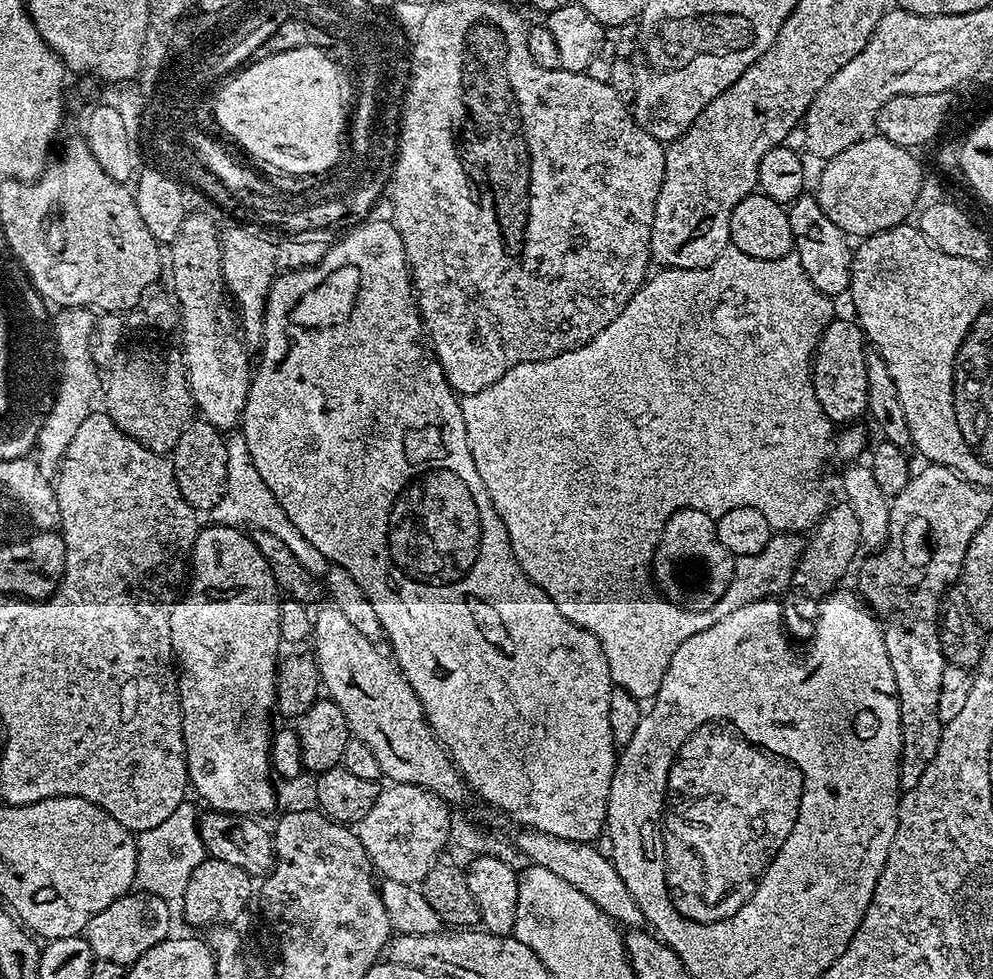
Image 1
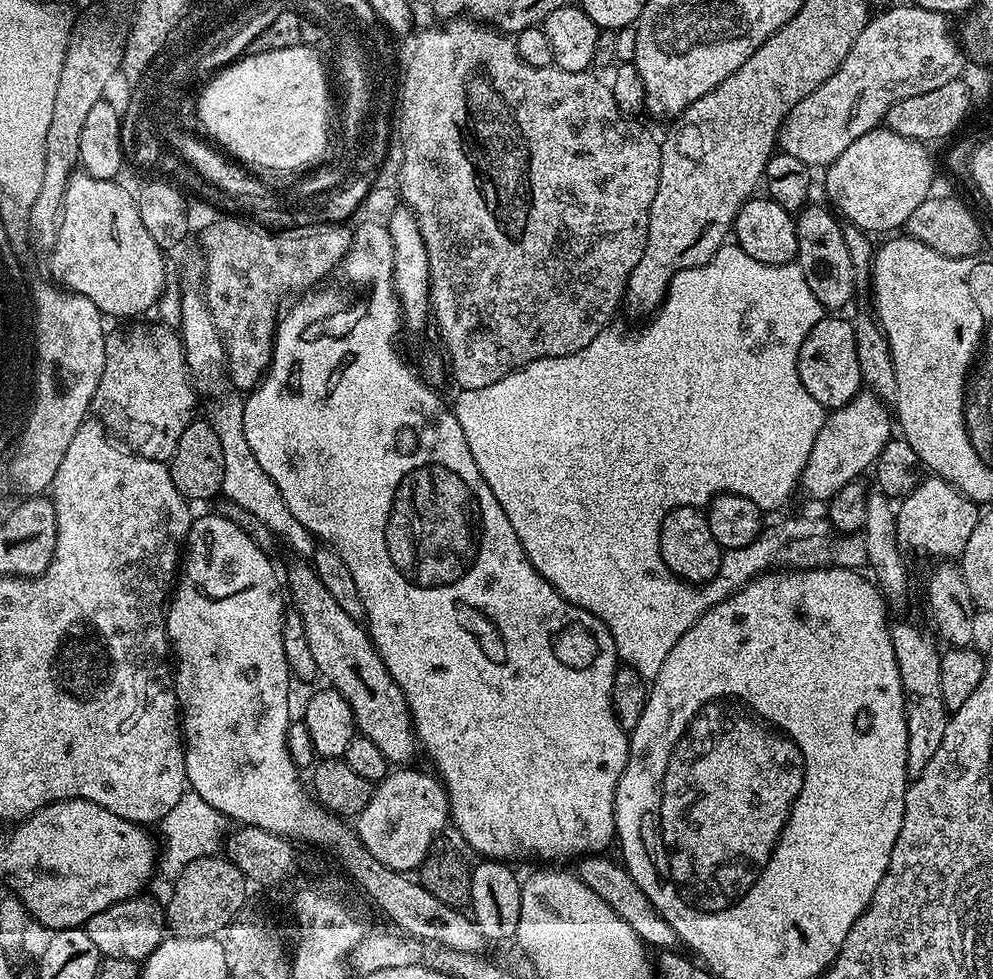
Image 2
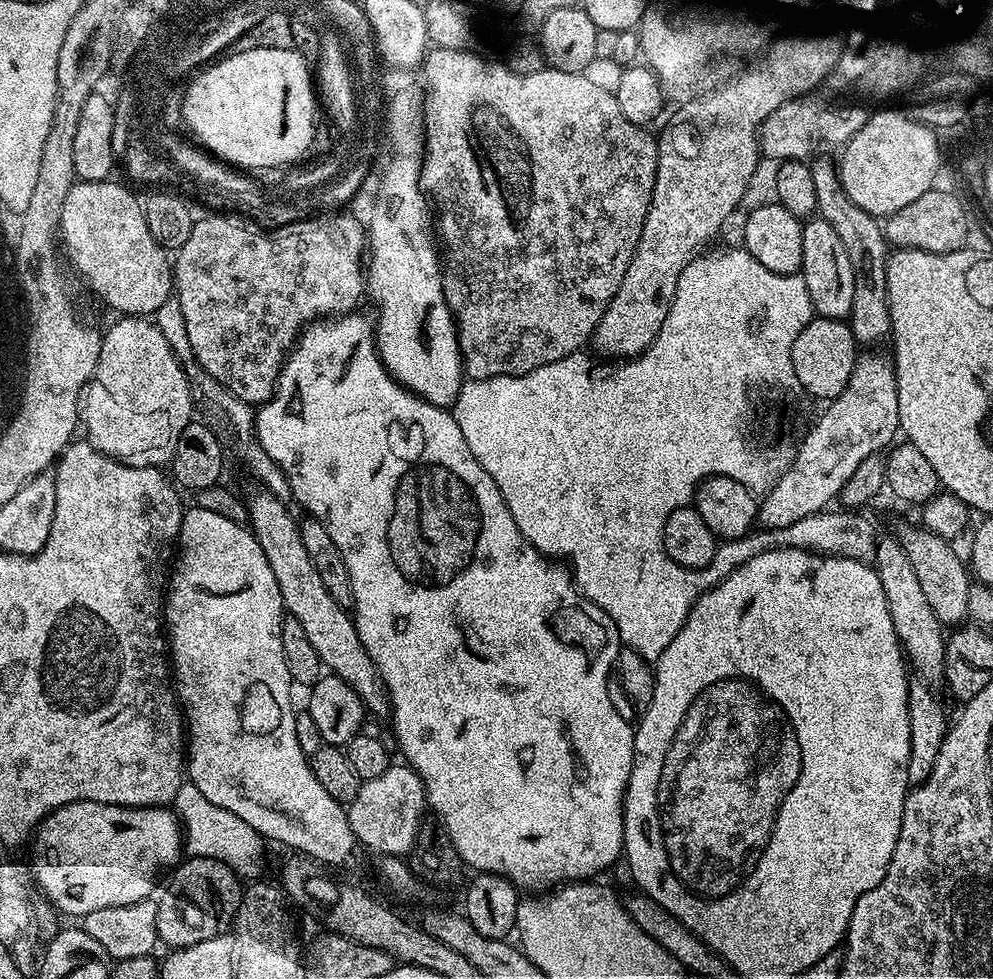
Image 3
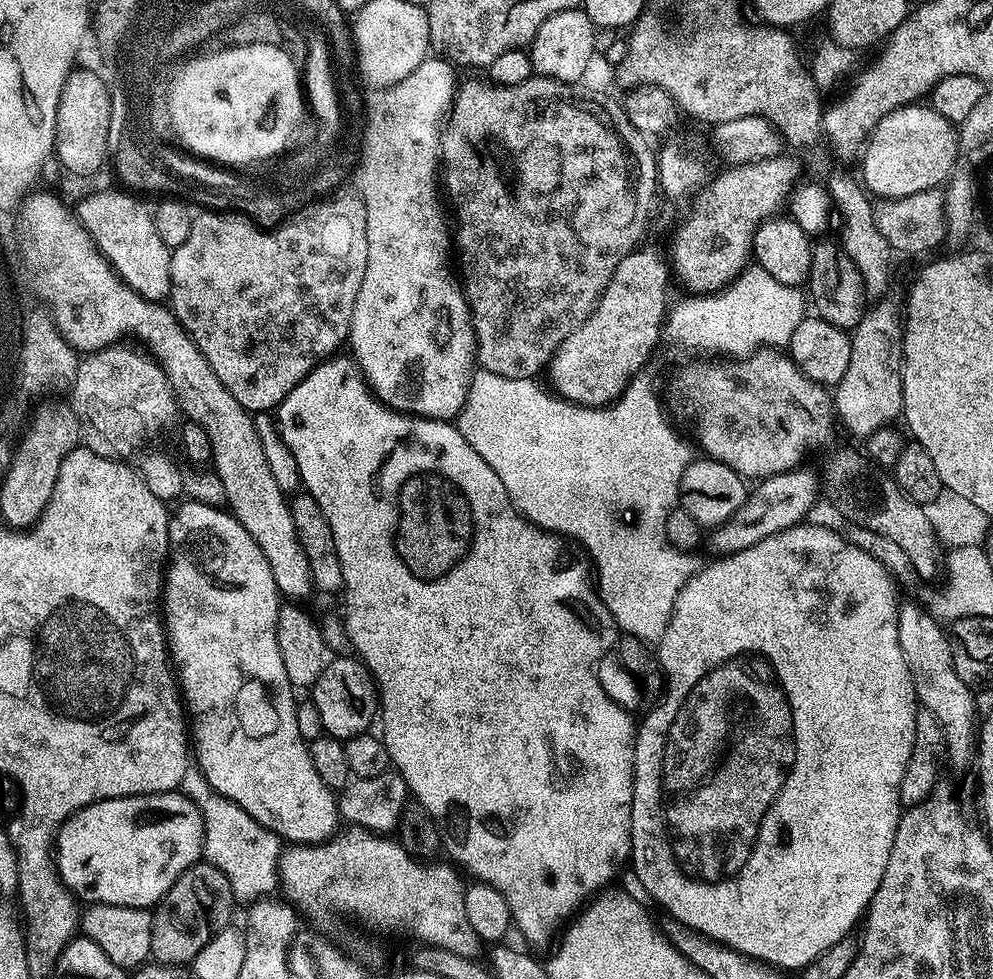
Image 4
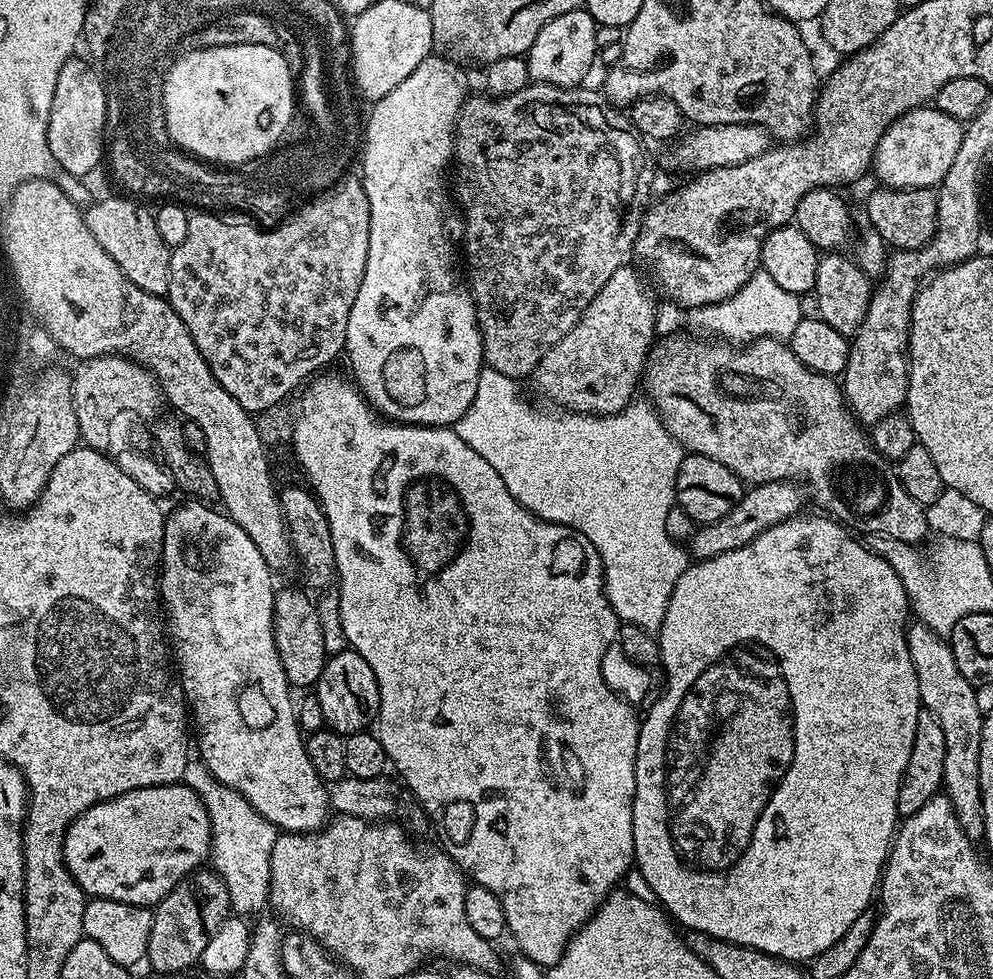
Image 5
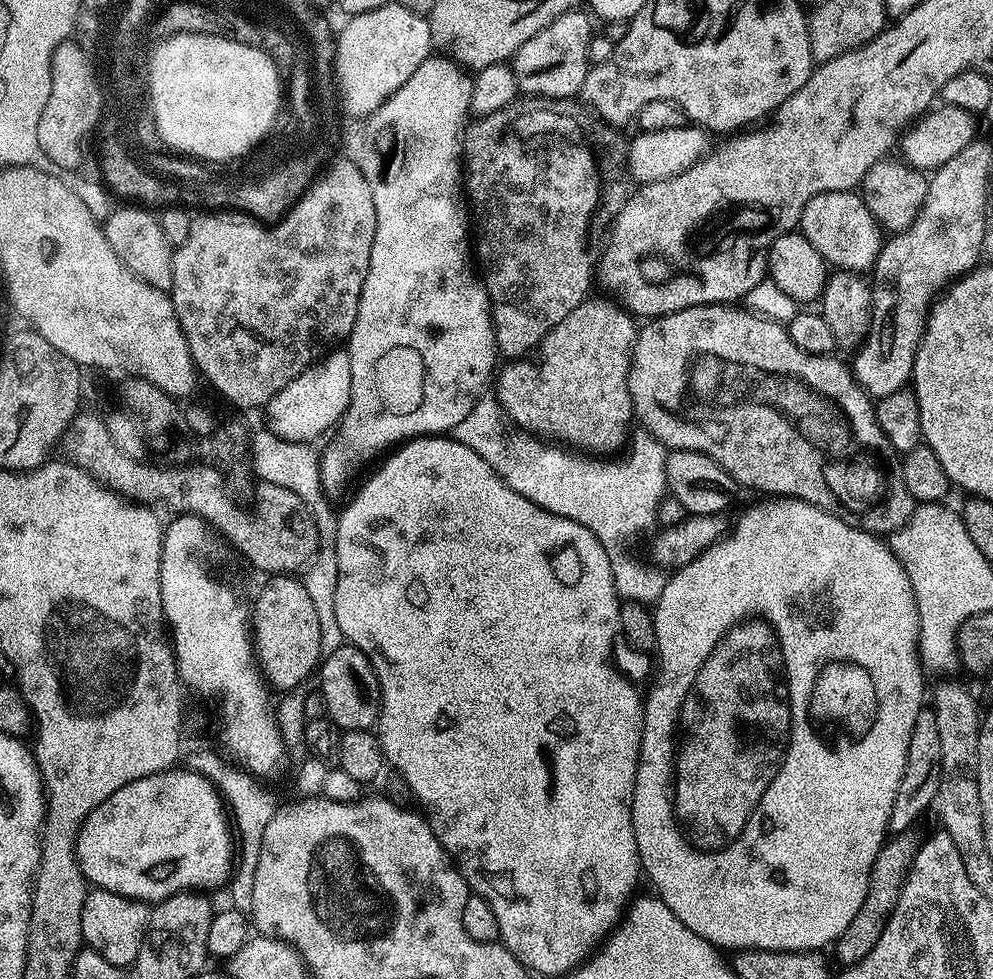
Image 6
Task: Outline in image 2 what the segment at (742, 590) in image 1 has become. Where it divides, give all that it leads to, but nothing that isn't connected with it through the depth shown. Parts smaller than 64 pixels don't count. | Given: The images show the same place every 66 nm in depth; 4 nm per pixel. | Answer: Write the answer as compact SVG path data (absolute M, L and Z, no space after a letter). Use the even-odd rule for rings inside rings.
M792 516L789 520L780 520L777 524L765 527L758 534L758 538L754 538L754 542L750 542L750 546L738 546L737 548L727 549L721 555L720 569L716 575L714 583L720 587L720 601L728 596L733 596L740 588L744 588L756 579L758 576L764 575L766 572L773 570L799 570L802 568L818 568L821 566L831 566L833 568L855 568L863 569L867 565L866 546L863 539L856 534L837 534L827 519L816 516Z

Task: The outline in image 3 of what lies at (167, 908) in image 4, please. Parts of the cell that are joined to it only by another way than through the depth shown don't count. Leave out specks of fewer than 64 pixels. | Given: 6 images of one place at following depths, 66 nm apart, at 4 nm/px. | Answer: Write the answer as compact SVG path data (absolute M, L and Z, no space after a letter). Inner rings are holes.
M189 855L181 859L180 863L175 865L174 873L176 877L172 880L172 885L159 893L156 900L156 909L158 910L158 926L156 934L161 945L165 944L165 949L175 950L178 948L189 948L198 942L206 942L210 938L221 935L223 924L231 925L236 912L239 910L242 895L242 880L233 868L222 861L214 858L198 857Z

